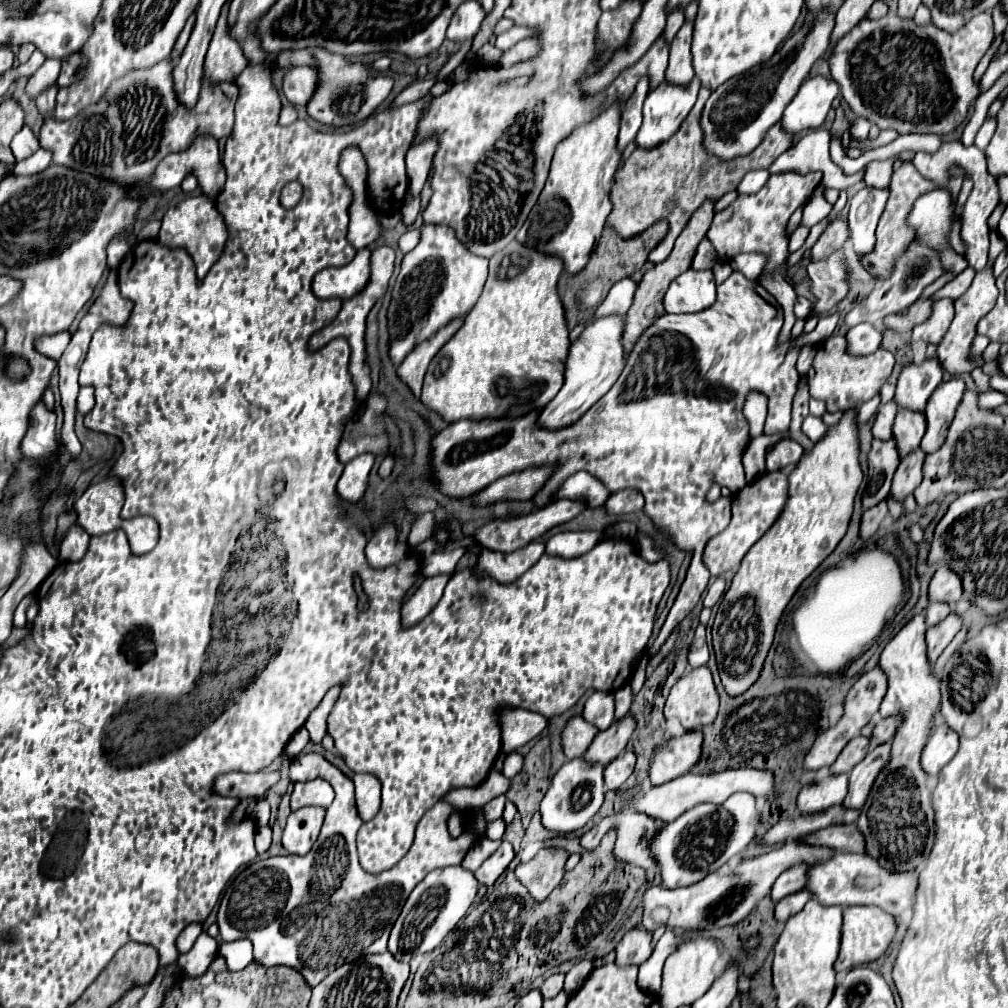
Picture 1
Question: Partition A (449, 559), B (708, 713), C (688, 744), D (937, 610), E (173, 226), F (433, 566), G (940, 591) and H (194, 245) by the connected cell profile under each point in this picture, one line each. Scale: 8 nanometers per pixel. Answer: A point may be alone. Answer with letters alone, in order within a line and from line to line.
A F
B
C
D
E H
G

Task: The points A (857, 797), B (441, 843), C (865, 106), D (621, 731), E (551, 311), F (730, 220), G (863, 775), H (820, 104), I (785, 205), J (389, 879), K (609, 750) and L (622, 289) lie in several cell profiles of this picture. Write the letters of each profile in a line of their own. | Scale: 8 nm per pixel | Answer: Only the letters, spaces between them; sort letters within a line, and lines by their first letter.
A G
B J
C
D K
E
F I
H
L

